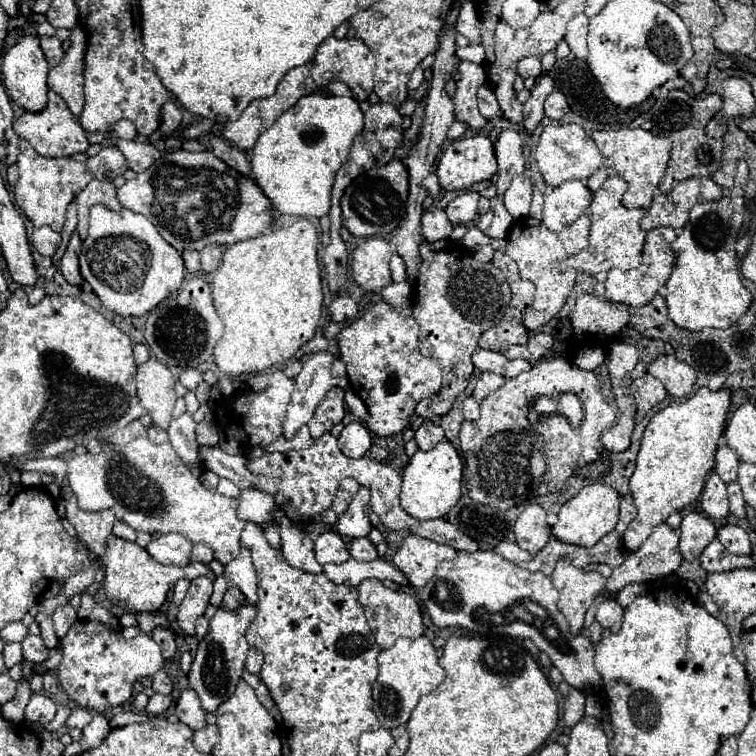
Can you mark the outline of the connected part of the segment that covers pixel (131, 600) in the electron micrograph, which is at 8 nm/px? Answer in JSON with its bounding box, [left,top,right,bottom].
[103,539,217,613]

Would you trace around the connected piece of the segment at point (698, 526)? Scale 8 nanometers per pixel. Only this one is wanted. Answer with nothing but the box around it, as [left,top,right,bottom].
[679,511,717,559]

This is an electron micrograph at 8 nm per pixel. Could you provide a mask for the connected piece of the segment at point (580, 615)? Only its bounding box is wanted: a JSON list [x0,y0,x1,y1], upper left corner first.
[551,559,607,635]

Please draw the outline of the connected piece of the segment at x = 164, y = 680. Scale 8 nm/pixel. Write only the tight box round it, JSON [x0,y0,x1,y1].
[153,671,173,693]

